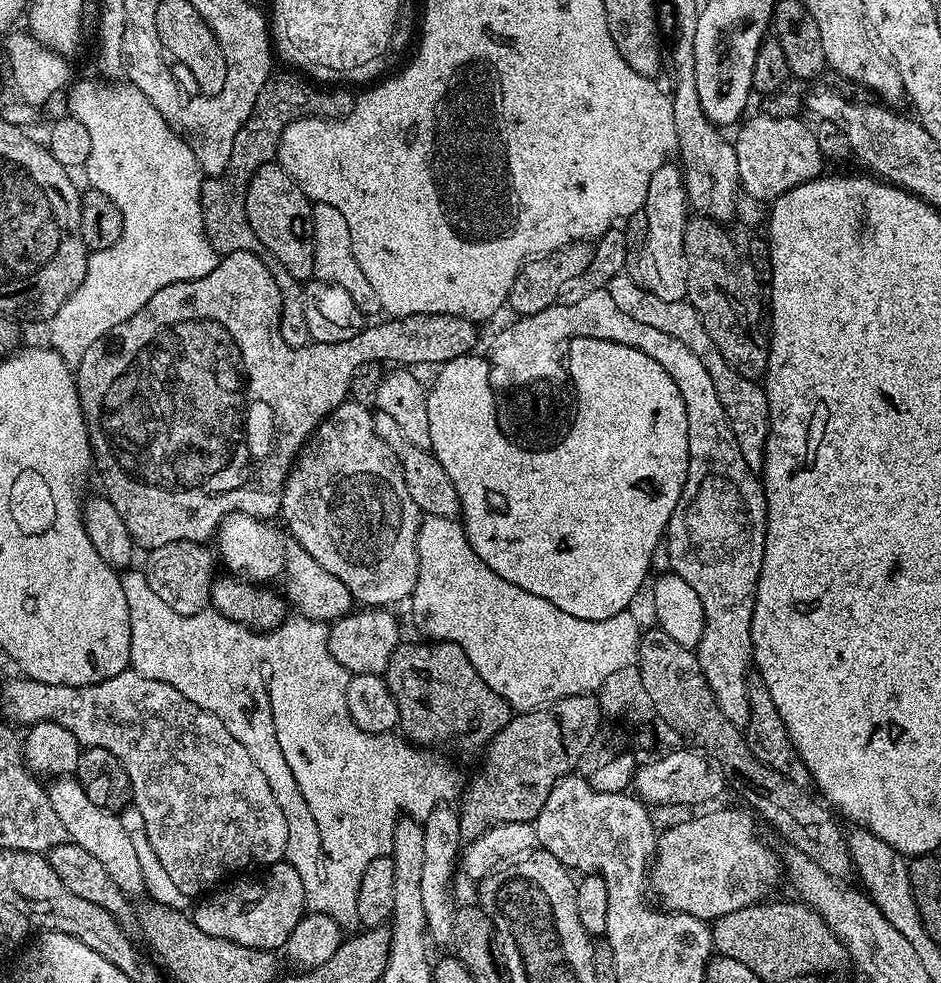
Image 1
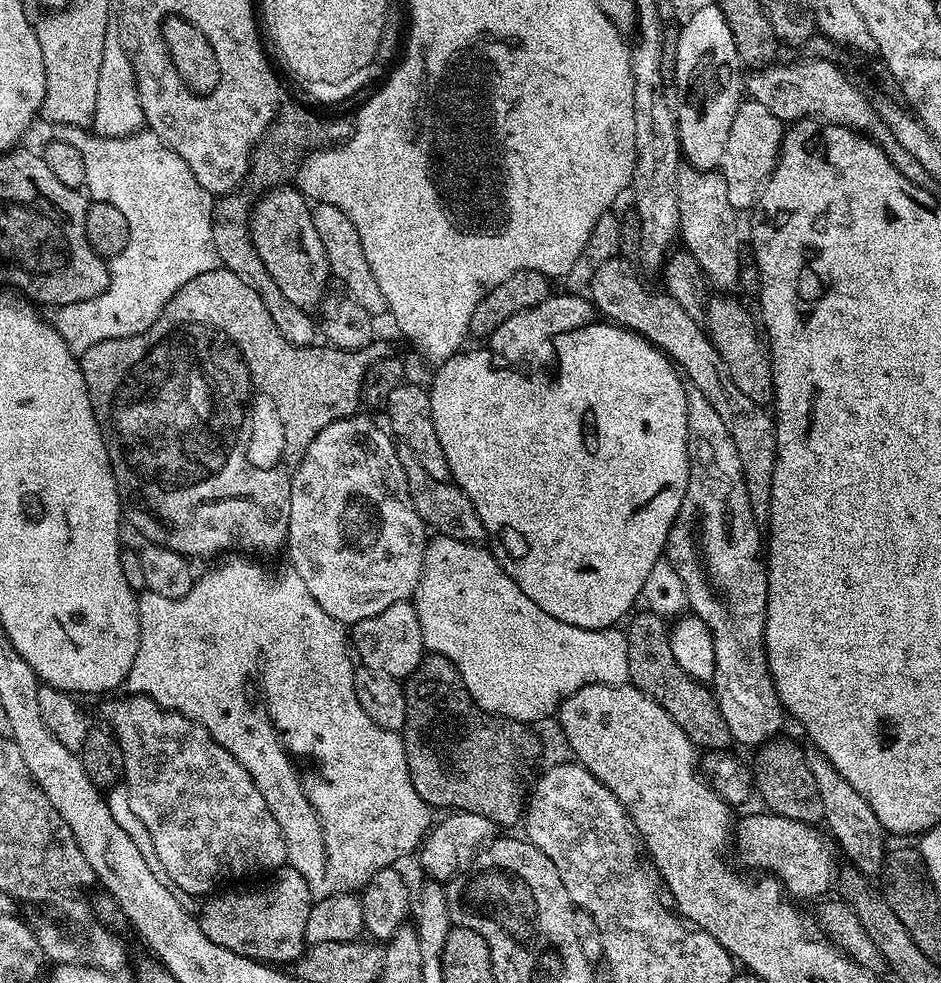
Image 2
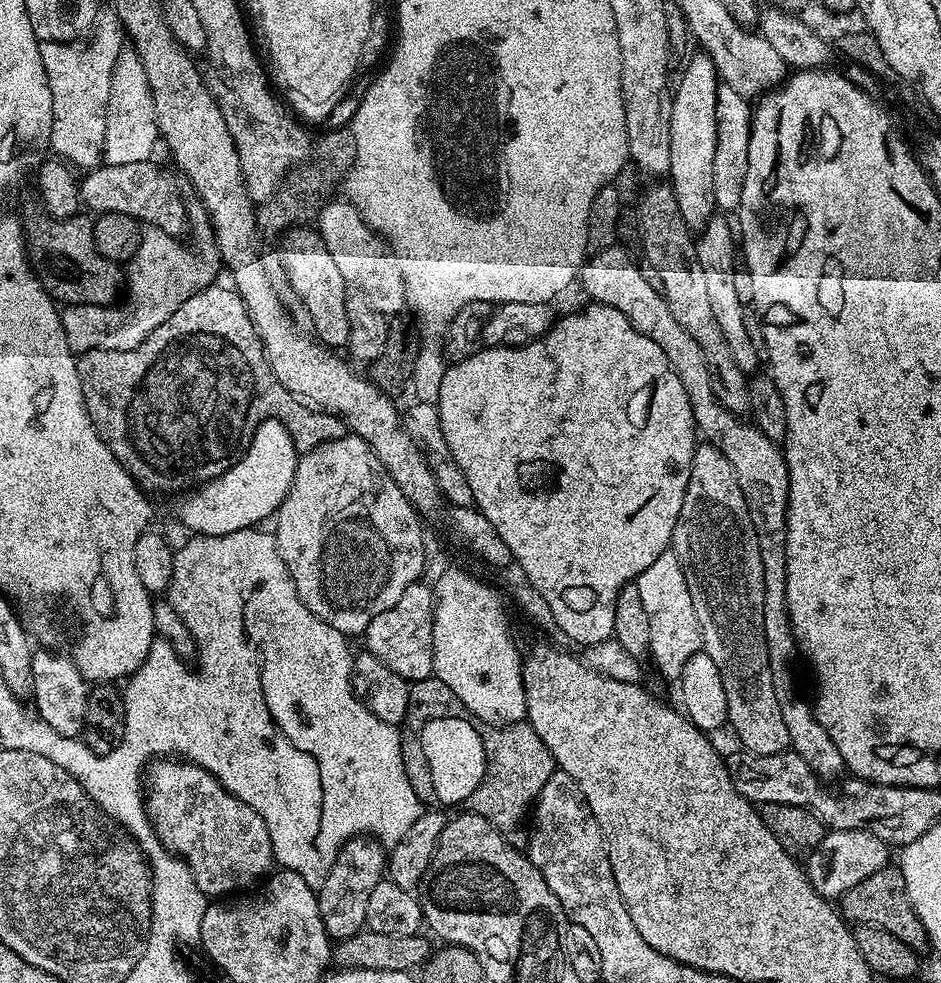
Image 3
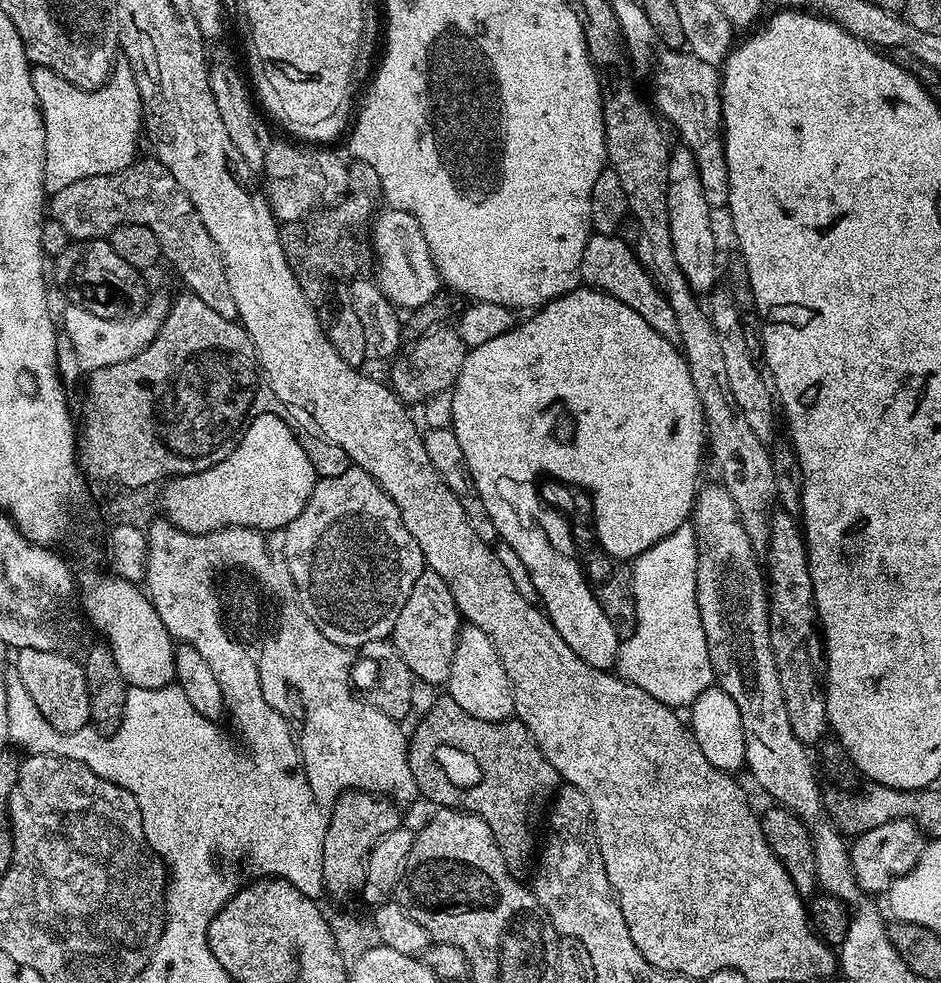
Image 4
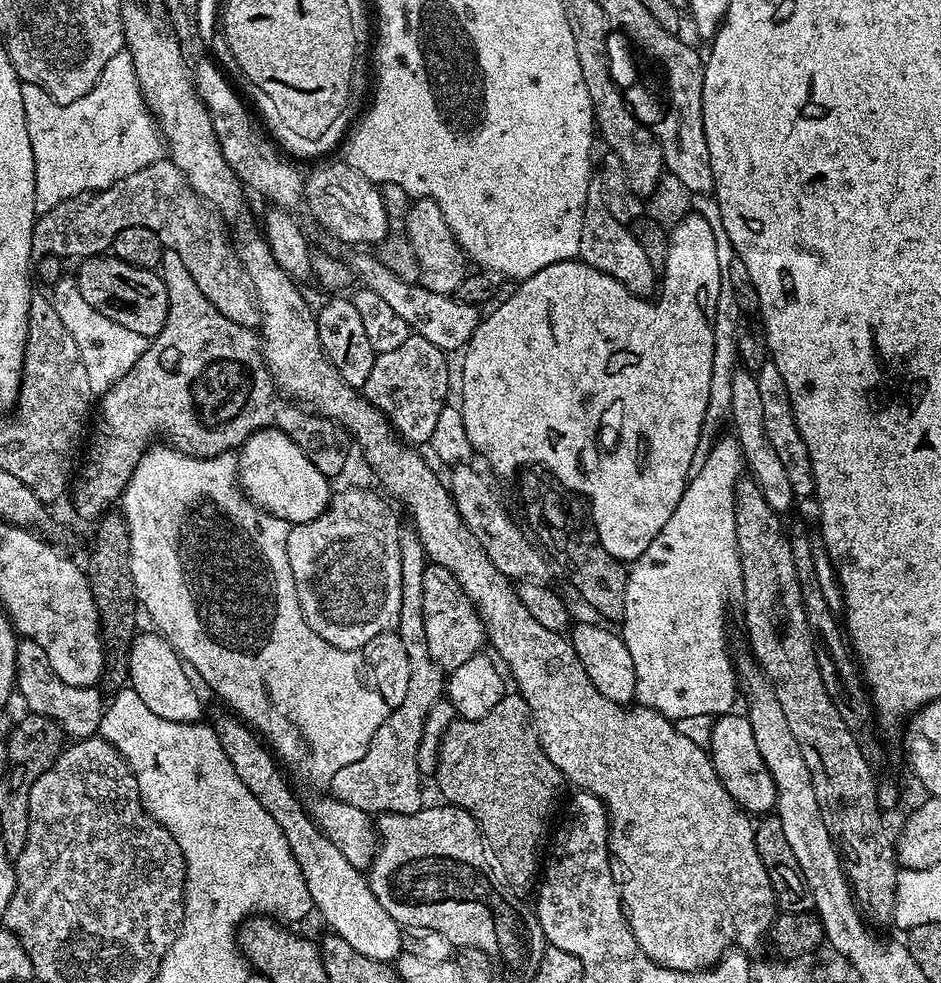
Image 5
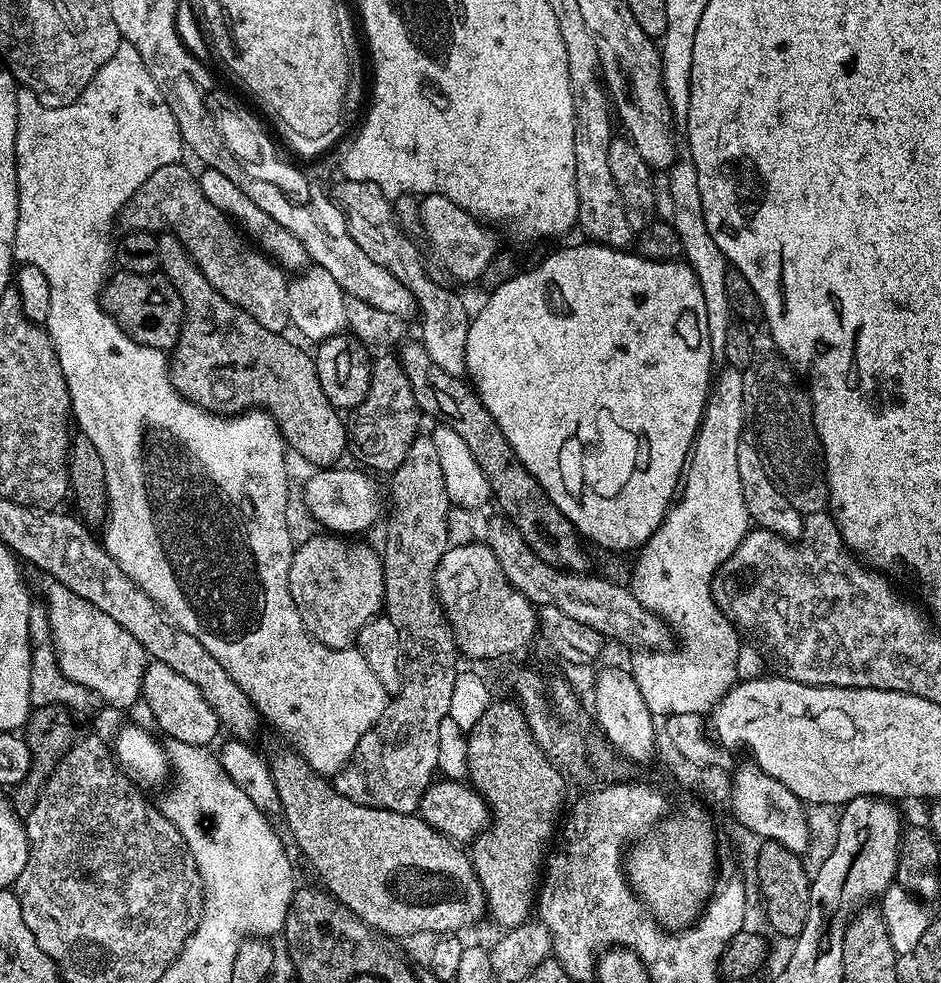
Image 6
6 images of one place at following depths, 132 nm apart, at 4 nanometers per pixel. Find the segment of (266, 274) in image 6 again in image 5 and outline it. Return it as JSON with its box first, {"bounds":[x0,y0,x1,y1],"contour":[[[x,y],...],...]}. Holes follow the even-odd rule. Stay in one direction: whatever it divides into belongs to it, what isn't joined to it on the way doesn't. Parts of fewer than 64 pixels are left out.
{"bounds":[32,159,260,330],"contour":[[[171,159],[155,160],[150,166],[142,170],[134,170],[134,174],[126,174],[118,182],[98,192],[83,192],[60,200],[54,207],[41,211],[36,217],[36,225],[32,231],[33,257],[58,256],[68,258],[83,258],[85,256],[99,256],[111,249],[118,230],[126,230],[126,226],[146,226],[146,230],[154,230],[158,234],[161,244],[165,248],[174,250],[178,258],[190,270],[190,278],[194,278],[198,290],[206,294],[210,306],[218,310],[218,314],[230,318],[230,322],[238,322],[238,326],[256,330],[260,326],[260,307],[256,304],[256,297],[252,294],[252,285],[248,276],[236,257],[235,247],[230,246],[230,232],[219,212],[212,205],[207,204],[200,195],[186,182],[182,170],[172,164]]]}

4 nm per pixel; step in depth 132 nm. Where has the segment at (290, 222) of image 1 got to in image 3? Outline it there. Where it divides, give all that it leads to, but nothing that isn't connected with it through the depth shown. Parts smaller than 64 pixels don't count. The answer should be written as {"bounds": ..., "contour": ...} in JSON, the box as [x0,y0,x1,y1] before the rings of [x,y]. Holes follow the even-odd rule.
{"bounds":[283,226,350,350],"contour":[[[312,226],[293,227],[283,237],[283,279],[292,287],[294,294],[298,294],[302,306],[310,310],[315,339],[325,348],[344,350],[347,349],[350,338],[350,318],[346,318],[346,294],[349,287],[345,284],[334,257],[330,255],[330,250],[326,250],[319,231],[315,227],[308,227]]]}

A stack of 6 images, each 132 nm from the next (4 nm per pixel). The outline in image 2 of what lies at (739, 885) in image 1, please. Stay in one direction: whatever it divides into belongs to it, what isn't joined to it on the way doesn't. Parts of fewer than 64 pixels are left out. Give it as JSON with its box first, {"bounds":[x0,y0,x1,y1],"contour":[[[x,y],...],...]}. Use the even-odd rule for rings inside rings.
{"bounds":[734,810,838,901],"contour":[[[760,810],[757,816],[748,816],[741,824],[739,821],[735,825],[734,852],[736,848],[745,869],[759,870],[761,873],[775,876],[787,895],[789,892],[790,895],[797,896],[792,897],[797,901],[815,901],[827,893],[824,891],[831,884],[833,887],[834,877],[838,872],[837,849],[833,841],[823,831],[820,833],[820,830],[819,827],[794,822],[790,818],[782,818],[770,811]]]}

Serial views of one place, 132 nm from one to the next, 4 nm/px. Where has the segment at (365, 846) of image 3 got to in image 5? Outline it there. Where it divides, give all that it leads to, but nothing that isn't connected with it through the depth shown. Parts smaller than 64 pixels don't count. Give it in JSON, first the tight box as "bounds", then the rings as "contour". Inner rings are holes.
{"bounds":[330,530,446,814],"contour":[[[415,530],[400,533],[400,553],[402,554],[402,610],[394,631],[402,638],[406,654],[410,658],[410,682],[406,698],[398,707],[389,711],[388,717],[374,730],[374,736],[366,746],[366,752],[358,762],[342,766],[330,781],[331,795],[345,800],[350,806],[369,814],[397,812],[410,814],[425,807],[424,792],[420,789],[420,739],[424,736],[430,706],[437,704],[446,692],[446,673],[430,658],[426,646],[426,626],[422,610],[422,578],[428,569],[429,559]]]}

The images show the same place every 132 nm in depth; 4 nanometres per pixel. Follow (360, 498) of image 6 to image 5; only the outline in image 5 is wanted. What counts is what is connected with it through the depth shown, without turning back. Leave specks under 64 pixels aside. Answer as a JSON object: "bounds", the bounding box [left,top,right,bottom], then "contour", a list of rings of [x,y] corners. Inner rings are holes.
{"bounds":[236,428,334,526],"contour":[[[260,428],[240,445],[236,474],[245,496],[256,507],[282,518],[290,526],[318,518],[318,514],[327,510],[328,501],[334,495],[333,489],[328,489],[329,477],[324,476],[288,434],[278,428]]]}

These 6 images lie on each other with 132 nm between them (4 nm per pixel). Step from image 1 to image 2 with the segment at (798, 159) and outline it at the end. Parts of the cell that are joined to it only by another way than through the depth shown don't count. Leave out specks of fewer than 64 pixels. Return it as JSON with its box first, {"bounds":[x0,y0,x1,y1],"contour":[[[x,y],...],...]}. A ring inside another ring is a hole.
{"bounds":[719,98,785,210],"contour":[[[751,98],[740,103],[734,114],[734,122],[730,122],[730,138],[726,138],[726,150],[722,154],[719,167],[726,178],[726,194],[730,197],[730,206],[744,210],[755,205],[764,189],[764,183],[772,177],[772,171],[776,168],[785,131],[785,121],[770,114],[766,106]]]}

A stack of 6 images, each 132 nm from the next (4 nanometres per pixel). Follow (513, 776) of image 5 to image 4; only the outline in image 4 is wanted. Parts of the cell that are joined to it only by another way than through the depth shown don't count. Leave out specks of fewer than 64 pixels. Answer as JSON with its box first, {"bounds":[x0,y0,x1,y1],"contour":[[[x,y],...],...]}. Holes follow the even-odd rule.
{"bounds":[408,696,561,878],"contour":[[[441,696],[410,732],[408,761],[416,791],[421,797],[433,800],[436,806],[459,808],[487,820],[506,866],[518,878],[523,877],[523,872],[533,867],[538,852],[536,827],[539,824],[541,827],[546,809],[551,805],[556,789],[561,787],[560,775],[554,766],[550,766],[546,754],[542,754],[522,721],[509,718],[493,722],[491,726],[484,726],[484,738],[480,738],[480,720],[466,714],[451,696]],[[480,746],[488,750],[490,762],[500,764],[500,770],[488,774],[482,790]]]}

